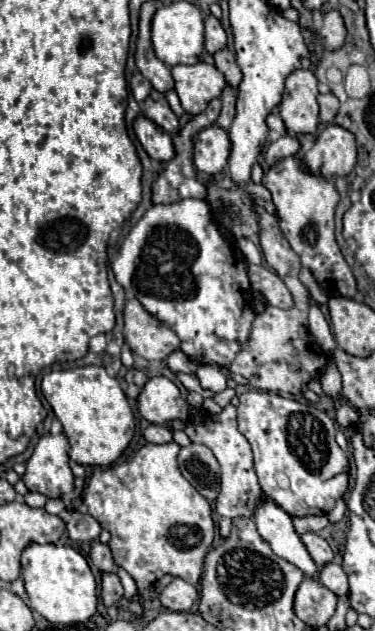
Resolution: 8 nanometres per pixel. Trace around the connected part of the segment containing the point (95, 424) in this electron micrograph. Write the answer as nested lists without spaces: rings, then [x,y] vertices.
[[[87,365],[67,371],[49,371],[41,381],[43,397],[53,407],[71,443],[71,461],[85,467],[107,467],[115,463],[135,433],[135,417],[119,381],[103,367]]]

